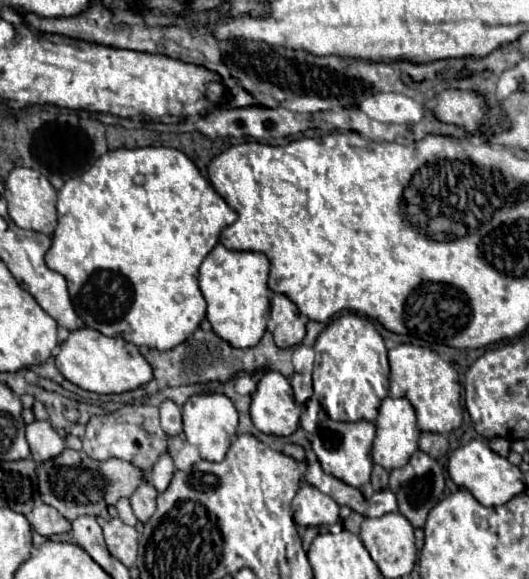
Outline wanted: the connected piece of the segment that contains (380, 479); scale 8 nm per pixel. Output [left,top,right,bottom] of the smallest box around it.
[371,465,389,491]

